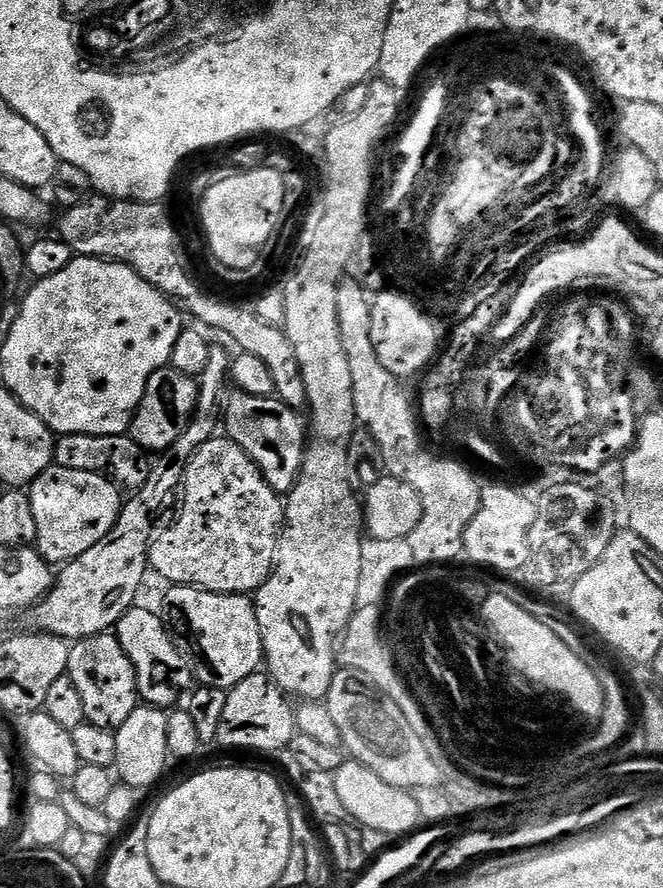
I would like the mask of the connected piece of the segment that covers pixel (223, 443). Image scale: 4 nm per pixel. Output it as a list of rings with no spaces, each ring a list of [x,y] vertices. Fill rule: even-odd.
[[[214,438],[206,442],[194,454],[194,458],[188,464],[188,469],[184,472],[184,482],[182,485],[182,496],[184,492],[184,505],[180,508],[180,517],[173,522],[172,528],[168,528],[164,533],[157,535],[153,539],[152,546],[148,550],[148,562],[151,571],[157,572],[172,586],[191,586],[193,588],[203,588],[205,592],[231,592],[233,594],[252,594],[257,588],[261,588],[268,576],[272,572],[272,565],[276,562],[276,541],[279,540],[281,531],[286,519],[286,504],[262,478],[258,466],[246,453],[241,450],[233,440],[227,438]]]

